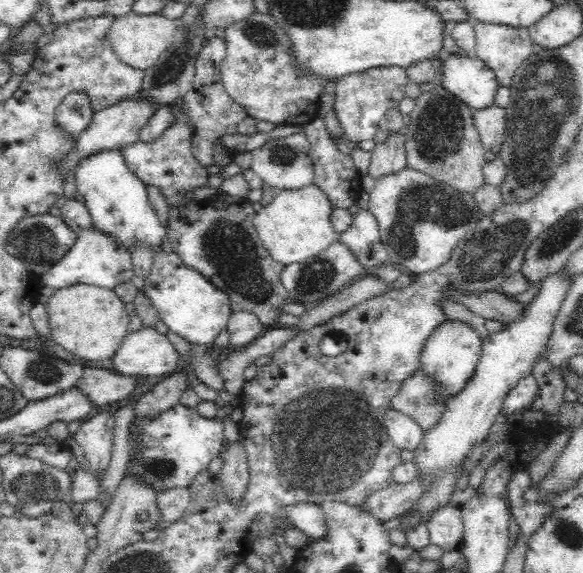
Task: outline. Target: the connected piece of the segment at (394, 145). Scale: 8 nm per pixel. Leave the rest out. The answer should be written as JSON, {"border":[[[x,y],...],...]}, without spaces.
{"border":[[[400,132],[387,133],[385,142],[376,144],[371,153],[368,173],[374,179],[396,173],[407,166],[405,135]]]}

